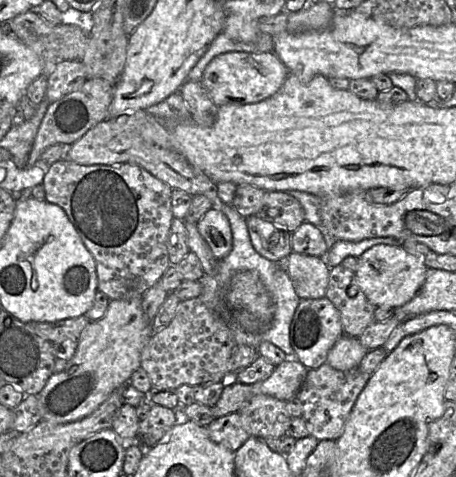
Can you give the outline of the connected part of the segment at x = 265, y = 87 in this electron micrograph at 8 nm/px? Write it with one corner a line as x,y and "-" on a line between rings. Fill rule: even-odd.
227,52
206,66
200,83
214,104
253,104
272,97
284,84
289,70
274,52

